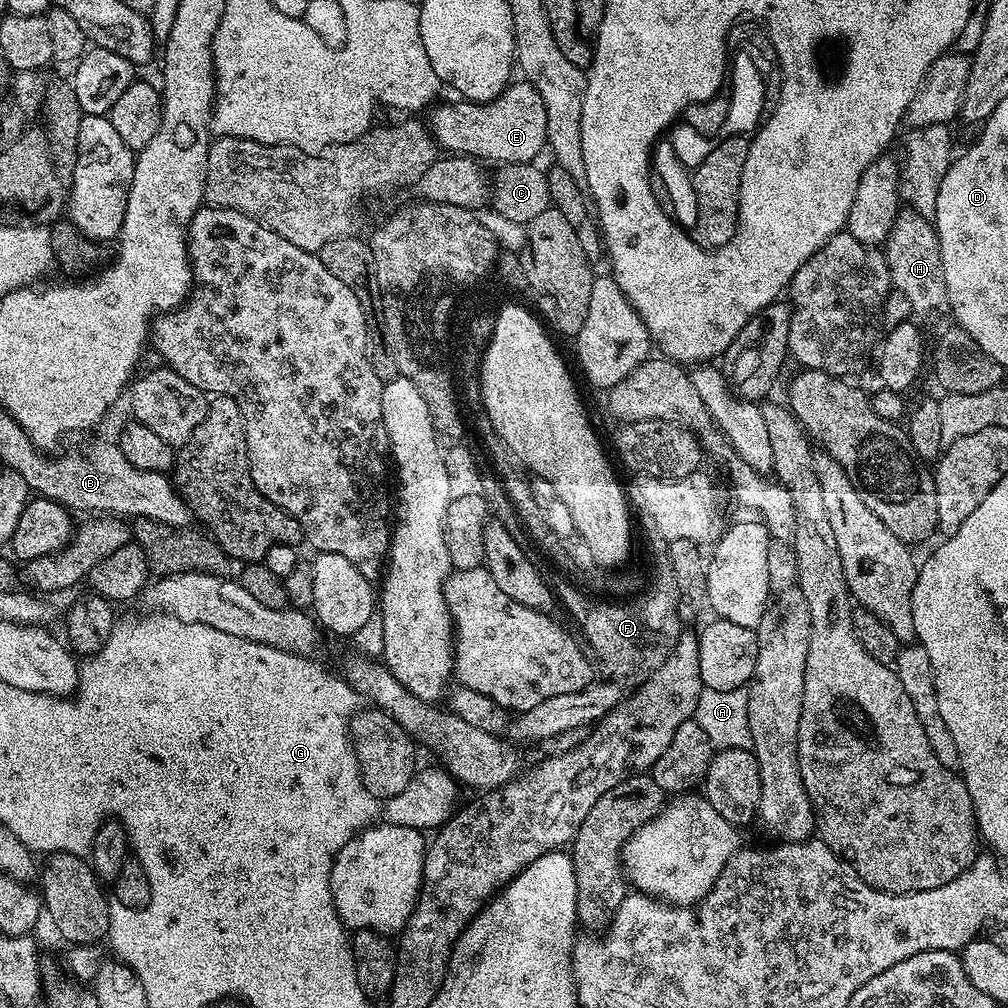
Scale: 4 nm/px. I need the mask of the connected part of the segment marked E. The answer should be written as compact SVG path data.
M525 80L513 81L490 103L472 101L437 103L427 113L426 126L437 145L447 153L465 155L481 162L505 164L533 163L547 145L545 106L541 95Z

